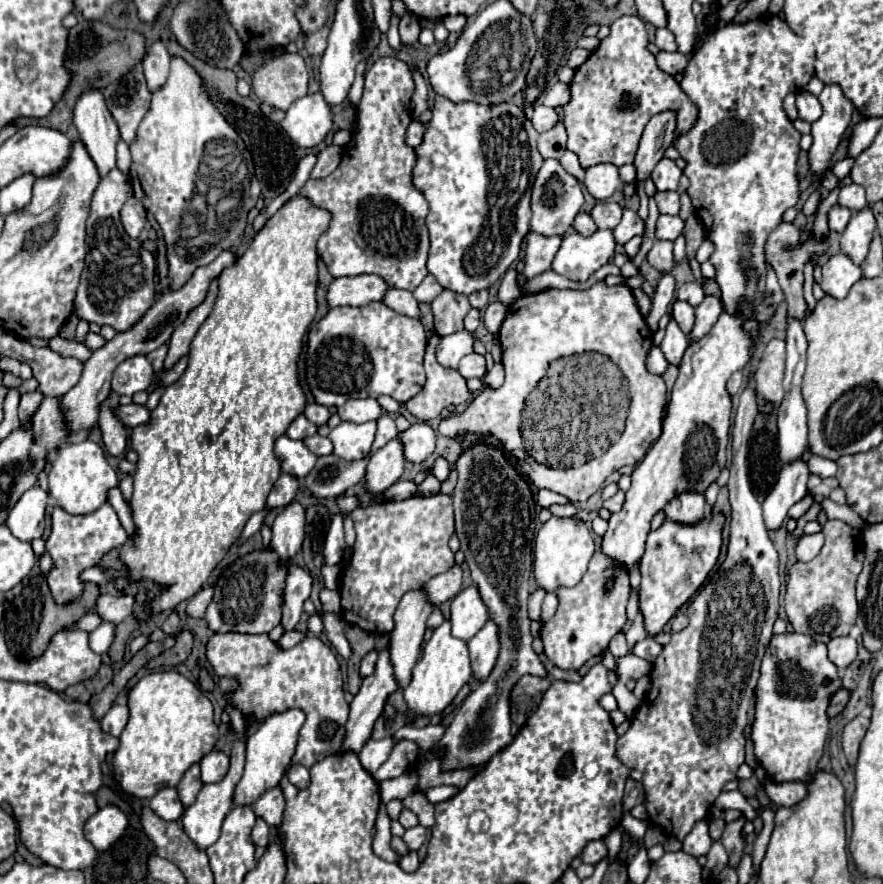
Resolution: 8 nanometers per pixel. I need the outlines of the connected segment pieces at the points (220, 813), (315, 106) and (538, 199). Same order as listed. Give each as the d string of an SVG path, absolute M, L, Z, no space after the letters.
M244 738L236 740L234 746L232 746L232 754L230 754L230 770L224 776L224 780L216 782L216 784L204 784L198 798L196 798L196 802L190 808L186 808L186 812L182 816L182 824L184 824L186 834L196 842L196 846L200 850L206 850L208 846L212 846L218 840L222 820L234 806L232 792L234 792L234 786L238 784L238 780L242 778L242 772L244 772L244 750L246 750L244 748Z
M322 92L298 98L286 110L286 118L282 120L286 134L302 148L314 148L322 144L332 126L332 106L326 104Z
M544 160L532 186L530 230L542 236L564 236L564 232L572 226L576 214L580 212L582 204L584 204L584 198L582 198L582 188L578 180L570 176L558 160Z

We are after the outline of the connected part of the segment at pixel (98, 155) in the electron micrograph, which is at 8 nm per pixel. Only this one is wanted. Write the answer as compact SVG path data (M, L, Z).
M88 90L78 98L74 126L100 176L106 176L106 172L116 168L116 144L120 142L120 132L104 104L102 90Z

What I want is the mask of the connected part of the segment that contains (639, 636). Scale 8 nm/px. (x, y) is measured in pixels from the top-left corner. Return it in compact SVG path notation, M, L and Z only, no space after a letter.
M638 614L638 616L636 616L636 622L632 624L632 628L626 632L626 640L628 640L628 652L632 652L634 644L636 644L636 642L640 642L640 640L644 640L646 636L648 636L648 634L646 634L646 630L644 630L642 616Z

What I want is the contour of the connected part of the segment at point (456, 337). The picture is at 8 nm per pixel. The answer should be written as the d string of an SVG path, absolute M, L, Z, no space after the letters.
M462 330L462 332L454 332L450 336L444 336L438 350L436 350L436 358L442 366L448 366L448 368L456 368L460 358L474 352L474 336L472 332L468 330Z

